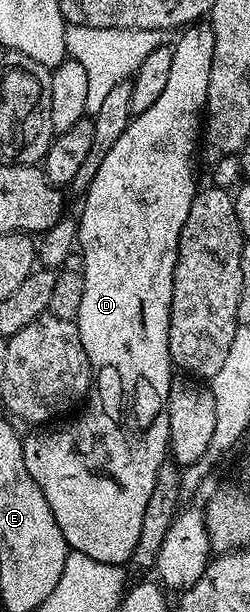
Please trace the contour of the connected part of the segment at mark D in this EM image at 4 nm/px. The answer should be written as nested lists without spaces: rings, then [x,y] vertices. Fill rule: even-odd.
[[[197,22],[187,25],[177,36],[180,37],[177,38],[176,44],[174,40],[171,45],[172,61],[166,90],[162,90],[161,96],[154,102],[154,106],[150,106],[150,110],[135,113],[129,120],[122,138],[118,138],[118,142],[110,146],[110,154],[102,158],[102,166],[98,166],[98,174],[94,174],[88,191],[83,193],[84,209],[78,212],[78,255],[84,259],[86,290],[82,290],[82,306],[78,306],[74,323],[80,330],[82,346],[86,350],[88,360],[95,369],[94,387],[87,401],[88,409],[77,420],[65,419],[51,426],[36,426],[29,431],[32,432],[29,436],[23,437],[26,470],[30,478],[38,482],[42,494],[46,494],[46,502],[50,502],[50,510],[54,510],[54,522],[58,522],[58,530],[62,530],[62,538],[67,542],[69,549],[86,554],[88,558],[98,558],[98,562],[121,566],[127,565],[131,555],[134,554],[142,529],[142,518],[146,515],[146,502],[150,502],[150,494],[154,490],[154,478],[158,478],[158,466],[162,466],[169,455],[168,399],[171,396],[171,384],[174,379],[174,365],[168,341],[172,275],[174,266],[178,262],[178,242],[182,234],[182,226],[186,222],[186,214],[190,214],[190,206],[198,191],[196,176],[192,173],[192,155],[195,154],[196,148],[198,152],[198,137],[202,132],[202,113],[208,102],[210,66],[214,58],[214,30],[211,23]]]

